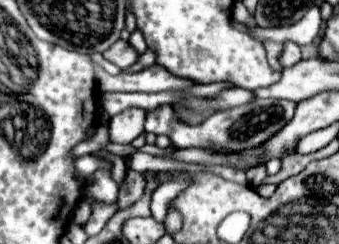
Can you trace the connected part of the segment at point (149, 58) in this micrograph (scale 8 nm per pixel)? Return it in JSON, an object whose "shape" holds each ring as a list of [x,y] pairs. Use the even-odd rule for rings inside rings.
{"shape":[[[147,49],[144,54],[140,56],[138,62],[125,69],[125,73],[136,73],[144,68],[151,66],[156,62],[156,54],[151,49]]]}

